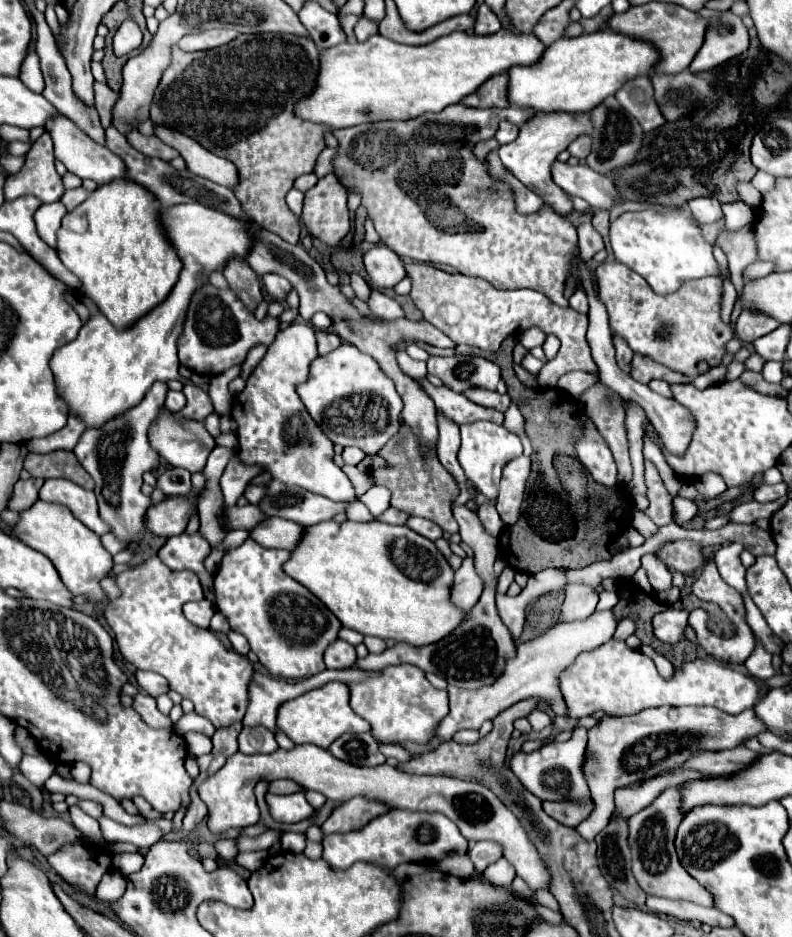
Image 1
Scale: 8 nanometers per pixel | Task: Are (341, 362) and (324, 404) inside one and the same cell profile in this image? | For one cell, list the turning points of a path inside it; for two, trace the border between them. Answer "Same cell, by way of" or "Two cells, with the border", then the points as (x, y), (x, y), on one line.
Same cell, by way of (326, 391)

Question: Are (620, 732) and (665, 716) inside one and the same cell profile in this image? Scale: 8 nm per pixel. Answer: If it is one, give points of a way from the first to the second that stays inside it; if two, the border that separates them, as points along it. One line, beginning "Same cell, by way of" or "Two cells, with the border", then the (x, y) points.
Same cell, by way of (643, 728)

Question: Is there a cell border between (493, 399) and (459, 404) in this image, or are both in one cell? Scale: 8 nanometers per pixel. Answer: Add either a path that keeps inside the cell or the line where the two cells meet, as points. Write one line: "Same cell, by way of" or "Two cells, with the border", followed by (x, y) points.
Two cells, with the border (462, 393), (473, 403), (477, 403), (477, 405), (504, 412)

